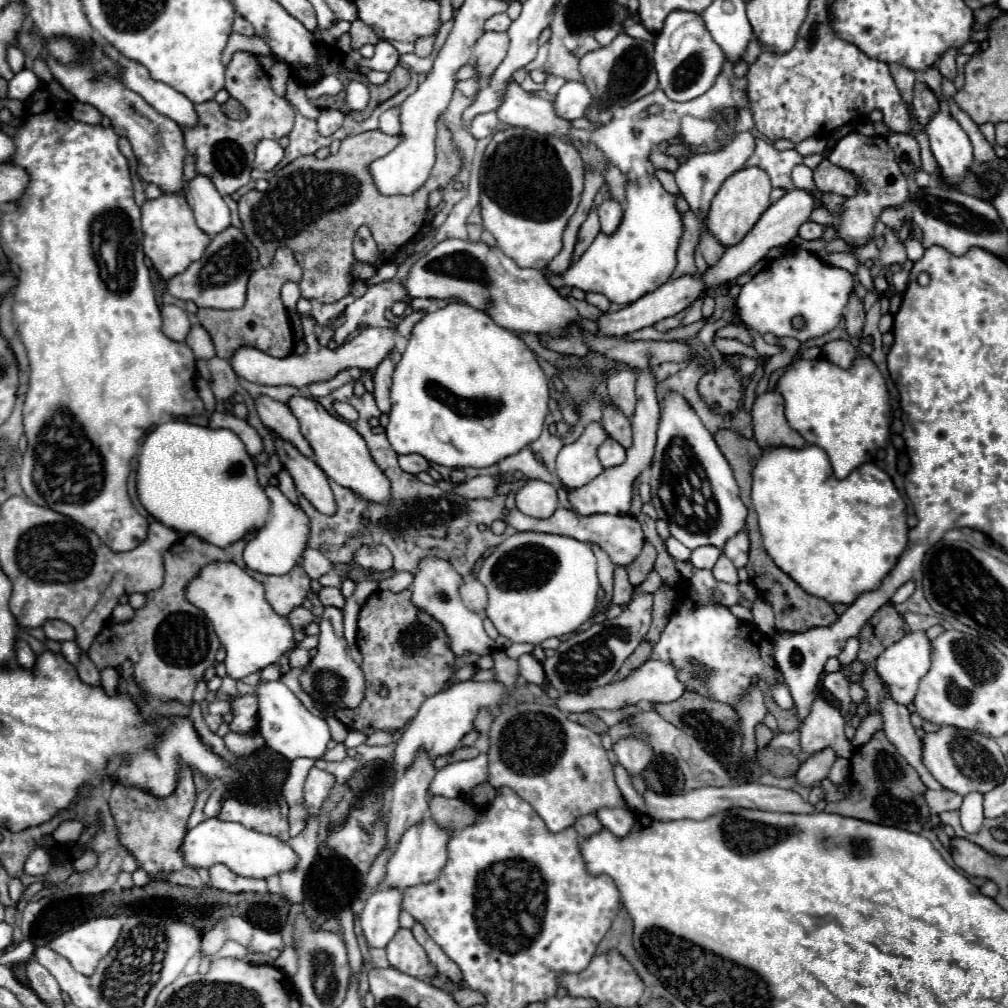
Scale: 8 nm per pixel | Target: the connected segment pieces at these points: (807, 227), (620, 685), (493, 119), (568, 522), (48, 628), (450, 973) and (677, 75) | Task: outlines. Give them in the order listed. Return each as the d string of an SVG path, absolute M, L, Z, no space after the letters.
M810 221L804 223L804 225L800 227L800 231L798 231L798 235L800 235L802 239L808 239L808 241L812 241L812 239L820 239L822 233L824 233L824 227L818 225L818 223L810 223Z
M646 661L640 669L636 669L636 673L628 675L624 681L614 681L604 685L604 689L592 689L592 693L580 695L580 693L566 693L558 699L558 709L564 713L582 713L582 711L590 711L590 709L622 709L624 705L636 705L638 701L650 701L650 703L668 703L668 701L676 701L684 691L686 691L686 683L678 677L678 669L670 663L670 661Z
M482 113L482 115L478 115L474 121L472 121L472 125L470 125L470 135L474 137L474 139L484 139L484 137L488 137L488 135L492 135L496 129L498 129L498 115L496 113Z
M558 507L550 519L532 519L518 509L512 509L506 517L506 523L512 525L516 531L538 531L538 533L552 533L552 535L564 535L578 541L592 541L598 543L612 559L612 563L632 563L644 545L644 535L640 529L640 523L630 515L590 515L580 517L564 507Z
M46 621L44 623L44 633L46 633L48 639L58 641L58 643L76 639L76 631L68 623L64 623L64 621Z
M414 923L412 933L414 933L416 941L424 947L424 951L426 951L430 963L436 967L436 971L438 971L440 975L448 977L448 979L454 981L454 983L462 983L462 973L460 973L458 965L456 965L452 959L448 959L448 957L440 951L440 947L428 937L428 933L424 931L424 927L422 927L420 923Z
M676 9L666 17L662 31L656 35L654 67L658 73L660 89L666 93L668 99L690 101L706 93L722 71L724 61L724 51L720 49L720 45L716 45L698 13Z

